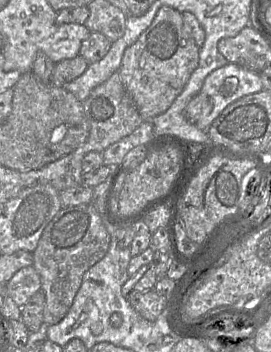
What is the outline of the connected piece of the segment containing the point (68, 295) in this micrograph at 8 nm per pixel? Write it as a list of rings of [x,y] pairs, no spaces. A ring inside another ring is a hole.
[[[93,204],[62,207],[44,228],[33,254],[33,267],[41,279],[45,293],[43,322],[59,323],[69,311],[79,290],[84,273],[108,251],[110,235],[103,218]]]

